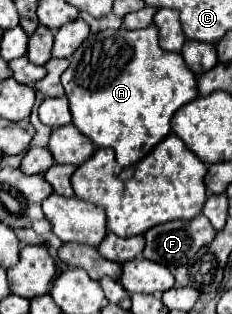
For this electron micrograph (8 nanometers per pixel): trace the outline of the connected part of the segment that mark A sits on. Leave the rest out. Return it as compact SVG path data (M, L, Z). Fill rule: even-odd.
M149 25L145 29L105 29L91 33L87 41L71 55L71 63L61 77L65 95L69 99L73 125L93 141L95 151L100 148L115 149L117 163L131 167L141 161L157 143L171 133L171 117L185 103L193 101L197 93L195 73L185 65L181 53L169 53L159 47L159 29Z

